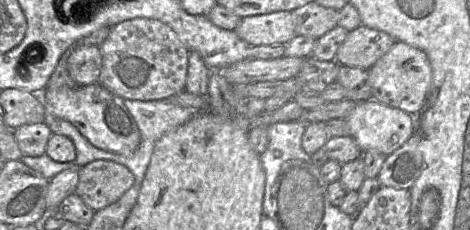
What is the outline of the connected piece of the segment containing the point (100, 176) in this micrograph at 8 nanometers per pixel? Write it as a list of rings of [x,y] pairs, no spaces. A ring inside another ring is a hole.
[[[96,160],[79,169],[75,193],[93,211],[118,201],[135,178],[124,165],[111,160]]]

